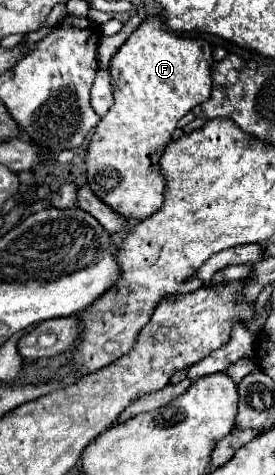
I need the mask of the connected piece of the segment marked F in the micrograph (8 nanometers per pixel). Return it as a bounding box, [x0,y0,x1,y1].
[86,16,212,220]

